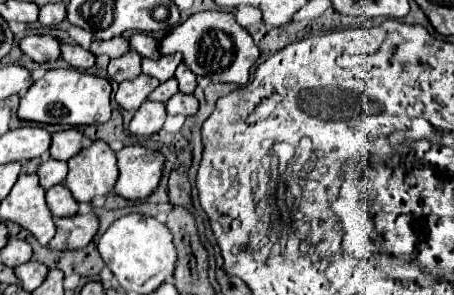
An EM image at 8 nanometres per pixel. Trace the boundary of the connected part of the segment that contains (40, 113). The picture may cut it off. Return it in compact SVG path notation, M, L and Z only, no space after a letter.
M76 68L48 70L20 98L18 118L26 122L60 124L60 126L86 126L86 124L108 122L112 116L110 94L112 94L112 86L106 78L100 78L88 72L80 72Z

